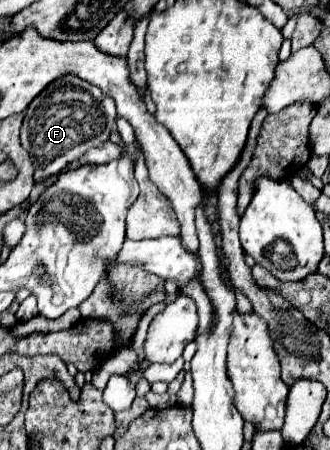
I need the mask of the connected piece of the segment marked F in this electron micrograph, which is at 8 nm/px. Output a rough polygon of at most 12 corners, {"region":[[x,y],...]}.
{"region":[[77,75],[29,103],[35,183],[115,129],[115,101]]}

